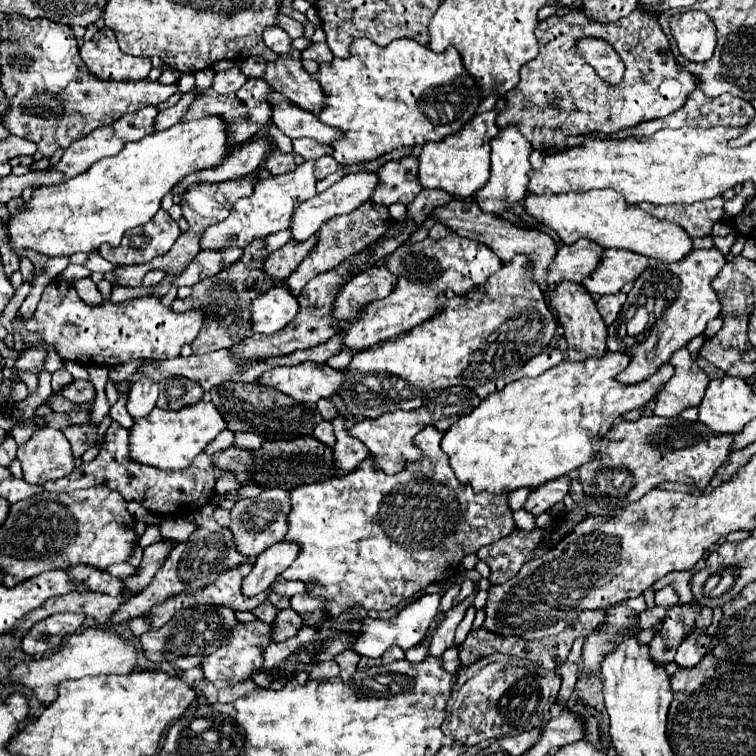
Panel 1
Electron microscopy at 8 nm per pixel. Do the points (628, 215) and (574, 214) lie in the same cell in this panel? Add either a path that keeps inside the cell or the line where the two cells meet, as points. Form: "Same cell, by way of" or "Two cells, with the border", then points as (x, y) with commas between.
Same cell, by way of (581, 209)

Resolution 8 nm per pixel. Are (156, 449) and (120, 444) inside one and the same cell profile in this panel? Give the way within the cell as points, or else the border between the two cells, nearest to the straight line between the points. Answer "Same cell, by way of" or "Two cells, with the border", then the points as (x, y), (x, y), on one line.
Two cells, with the border (130, 429), (130, 456), (136, 462), (160, 468), (160, 470), (188, 468), (196, 459), (196, 456), (199, 456), (204, 451)

